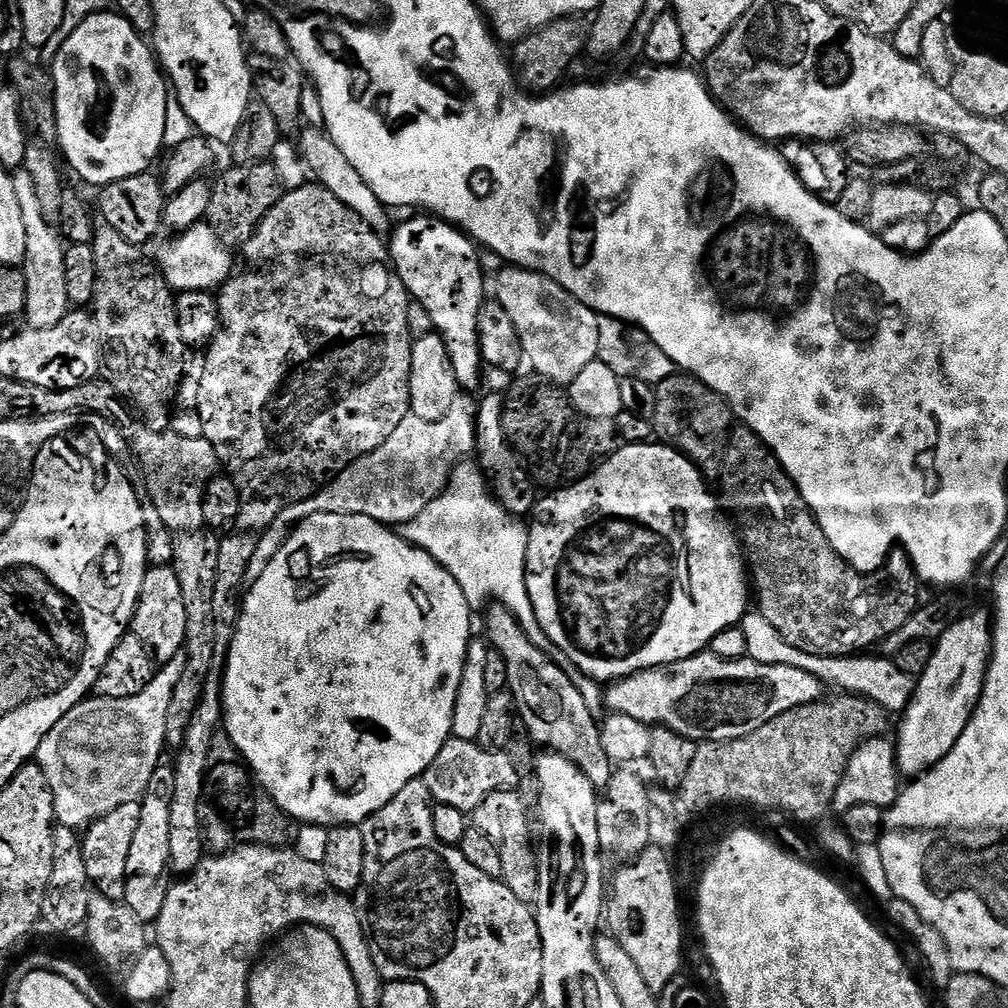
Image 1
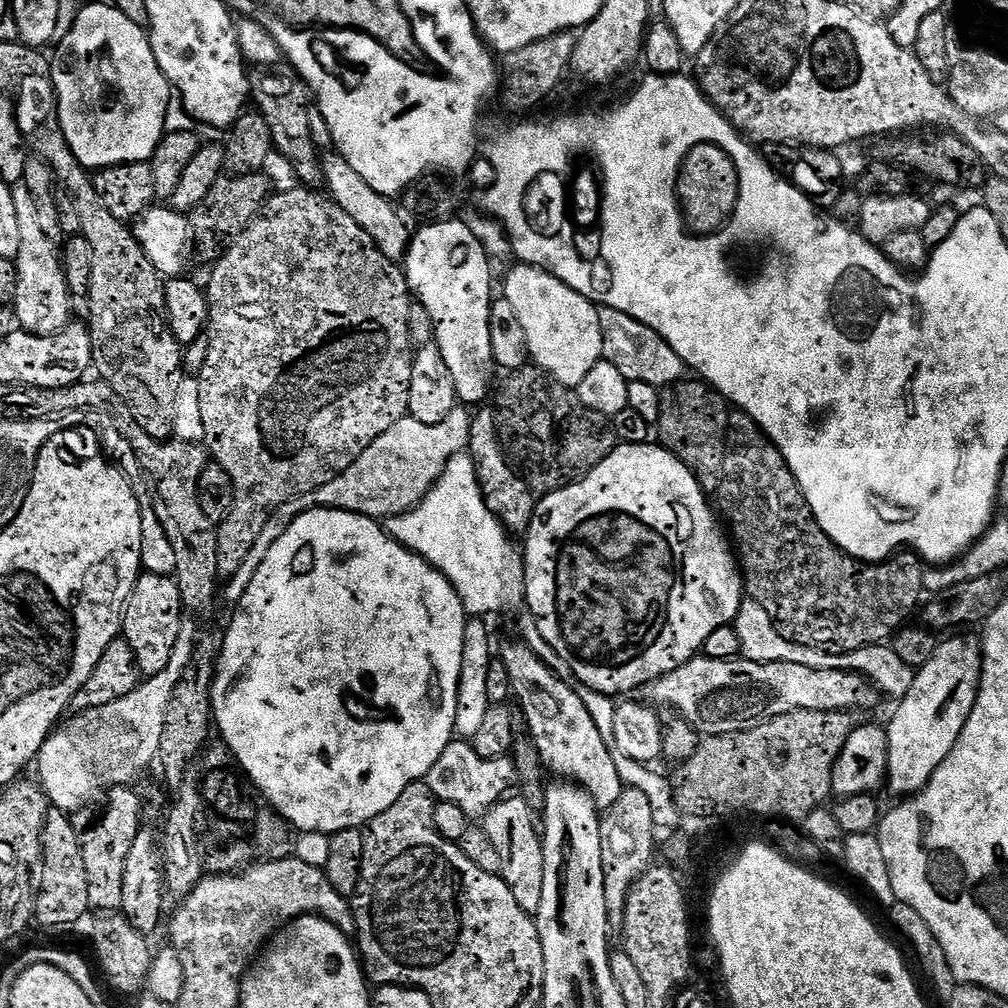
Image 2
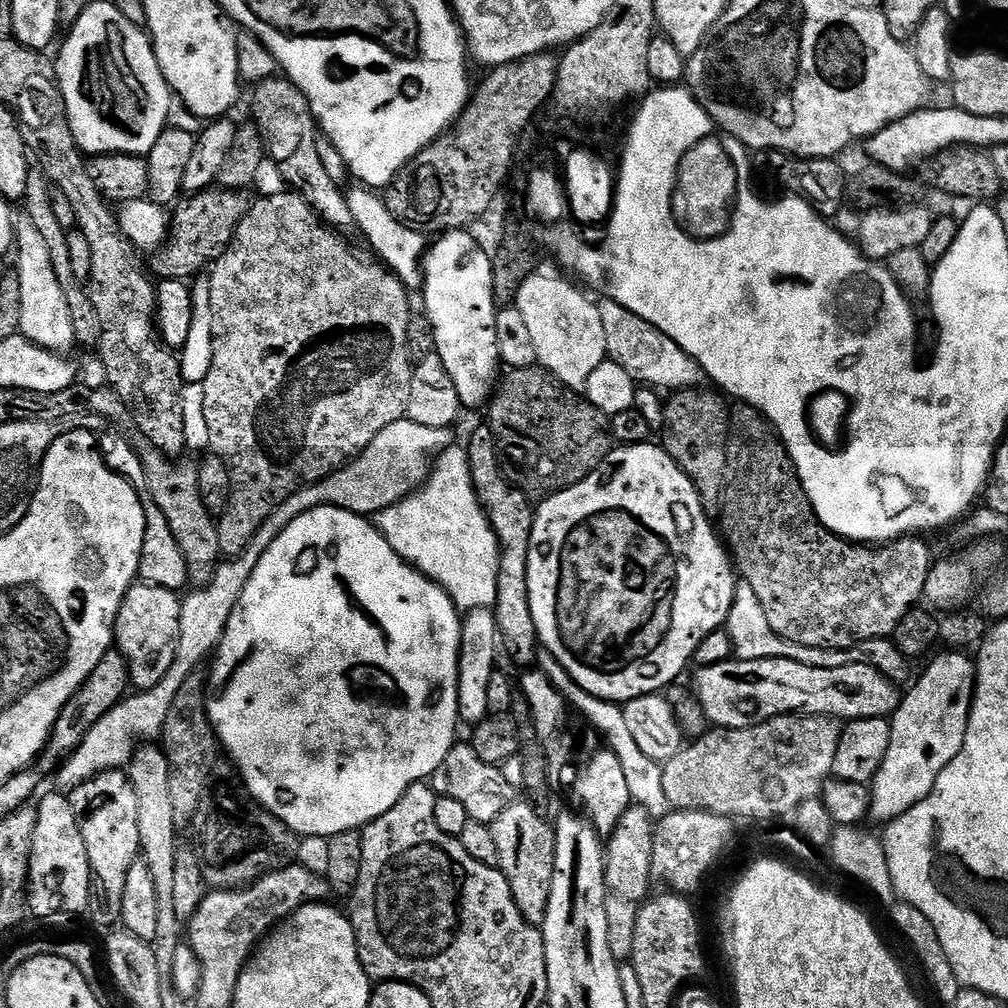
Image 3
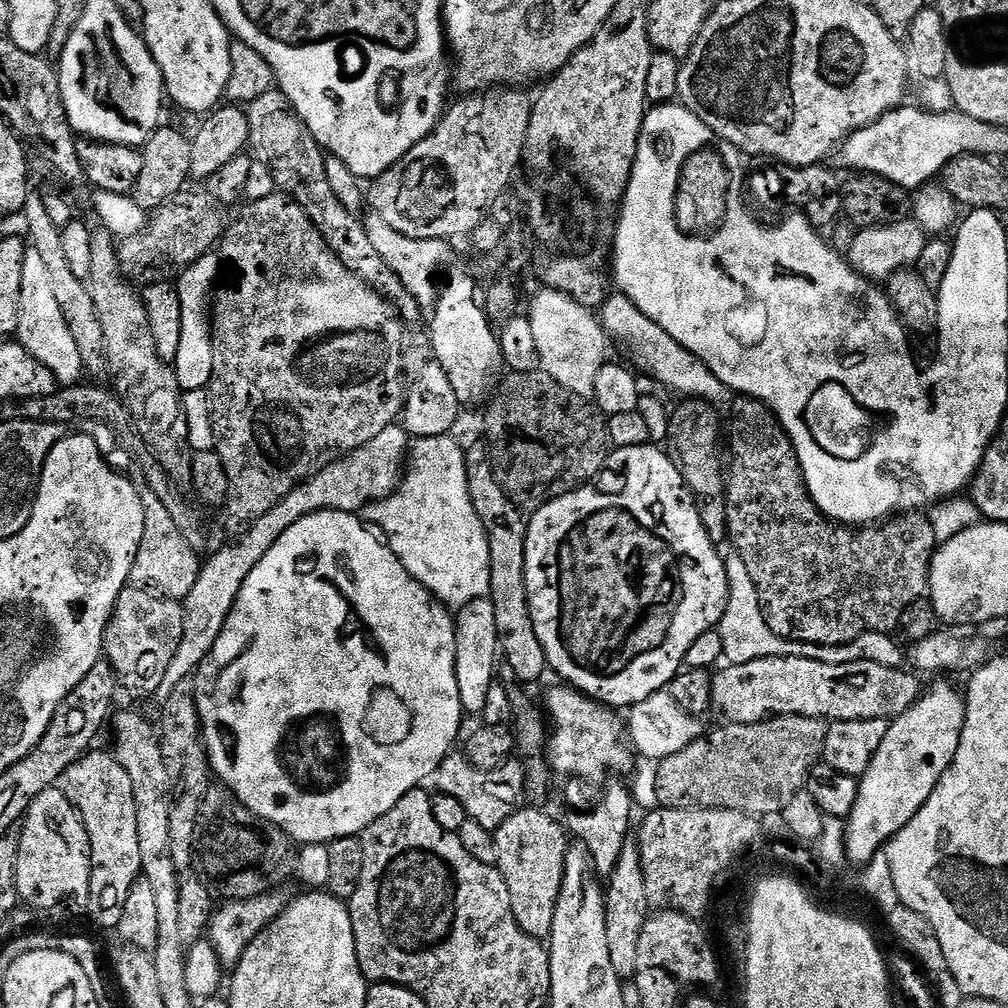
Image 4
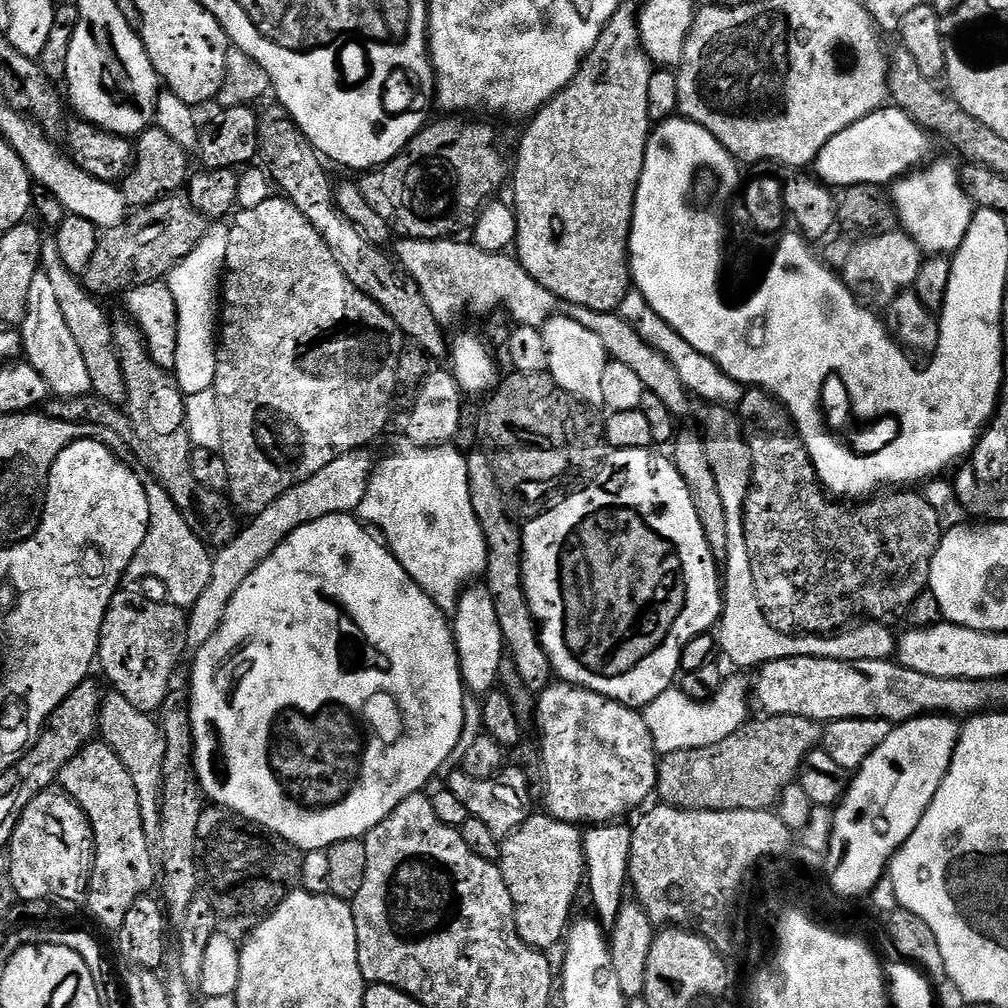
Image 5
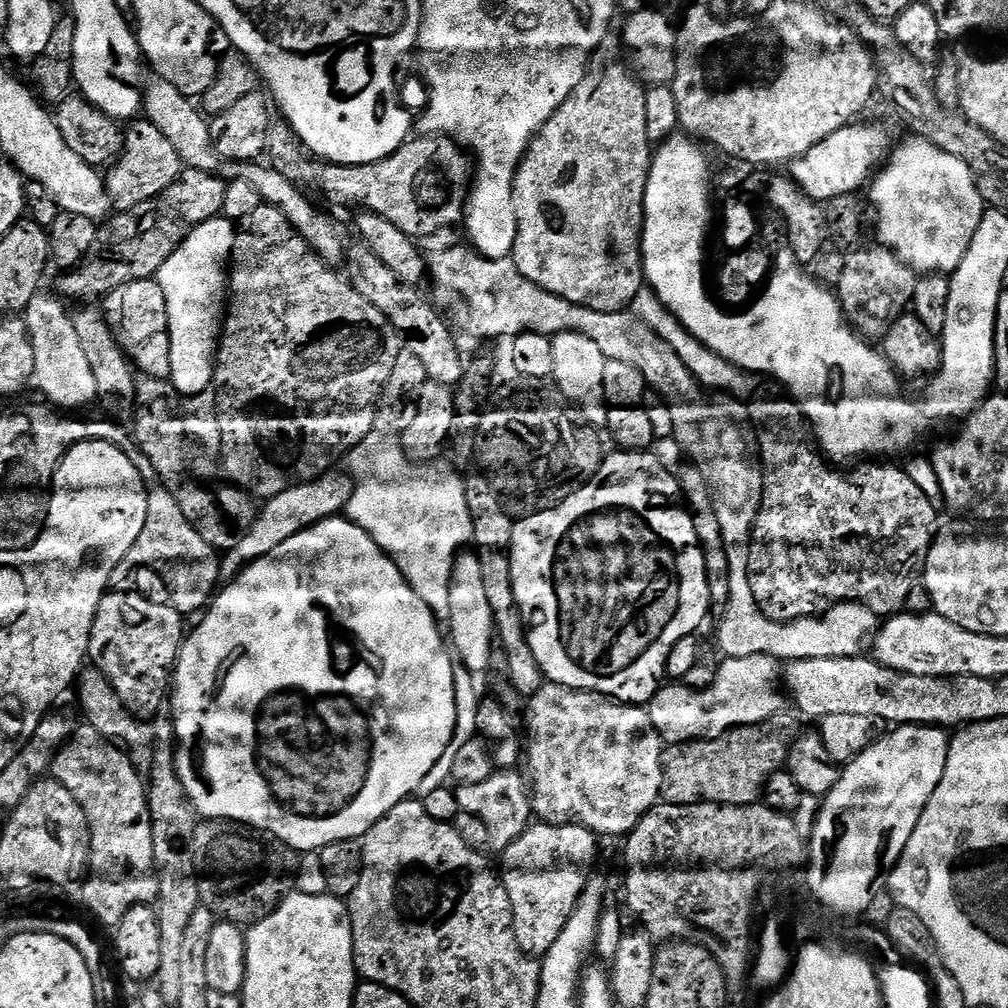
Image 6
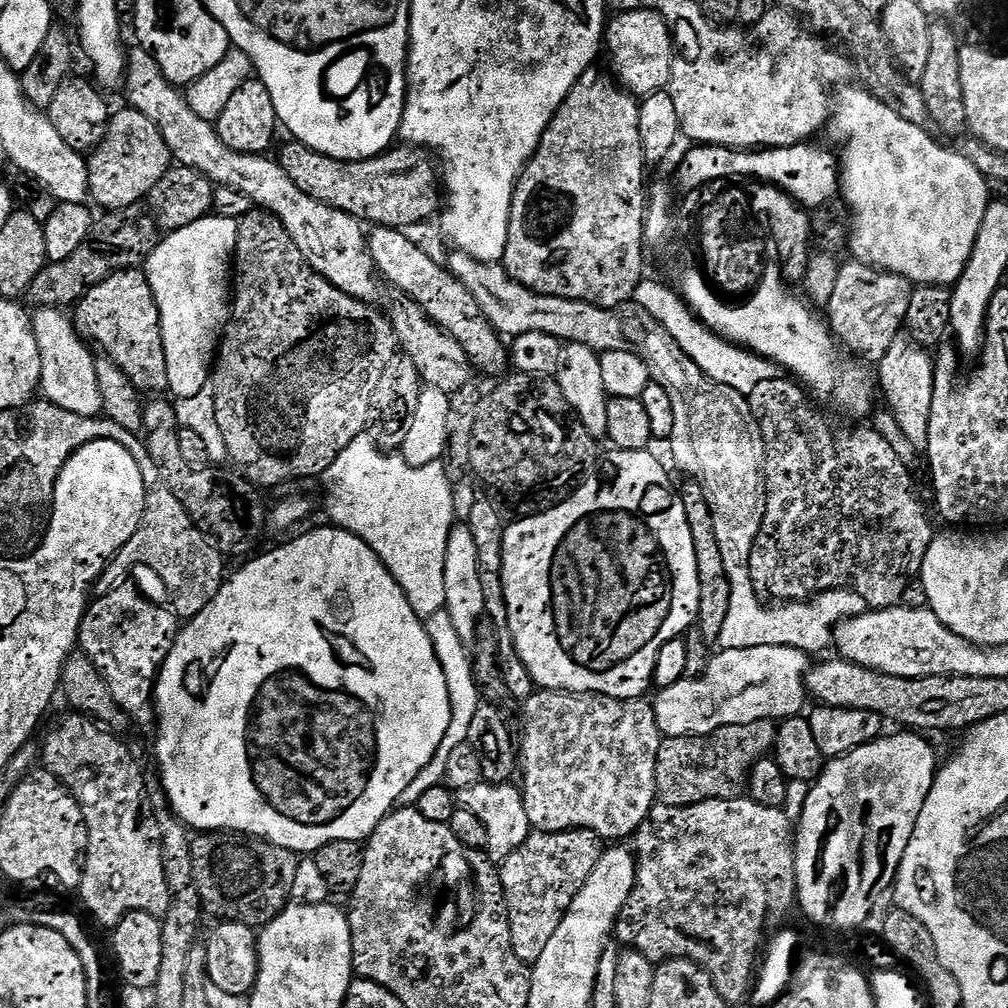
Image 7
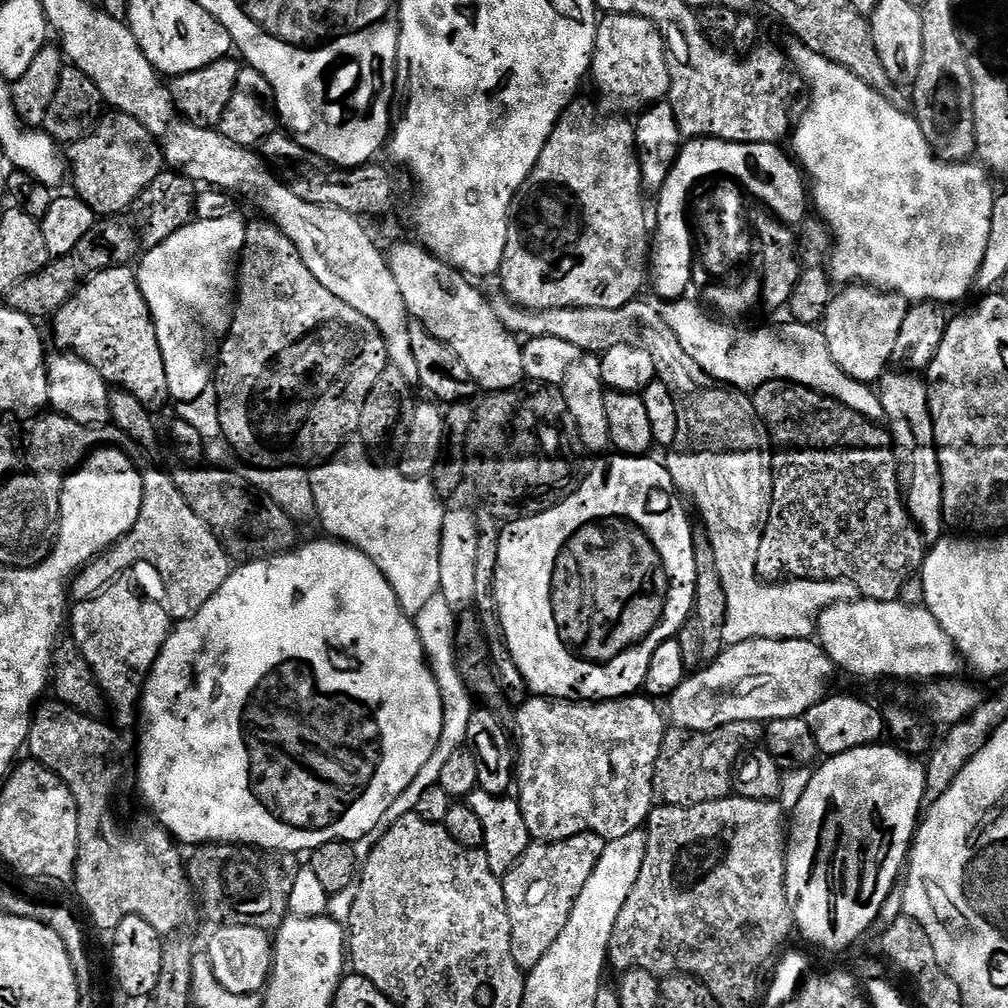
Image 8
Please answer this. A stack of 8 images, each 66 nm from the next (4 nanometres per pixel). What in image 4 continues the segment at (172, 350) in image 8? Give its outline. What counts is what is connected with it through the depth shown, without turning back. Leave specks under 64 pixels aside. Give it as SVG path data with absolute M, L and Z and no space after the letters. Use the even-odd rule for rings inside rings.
M211 251L198 258L178 277L178 291L182 306L182 343L178 346L174 367L181 393L184 394L193 394L200 389L207 389L212 382L214 350L212 349L210 297L213 295L214 285L221 272L222 261L215 251Z

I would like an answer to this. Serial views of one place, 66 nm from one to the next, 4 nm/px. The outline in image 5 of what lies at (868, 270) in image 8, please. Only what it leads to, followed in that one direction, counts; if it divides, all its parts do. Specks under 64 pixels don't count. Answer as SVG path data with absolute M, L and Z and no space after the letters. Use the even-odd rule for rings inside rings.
M944 160L931 164L895 181L890 188L892 203L896 205L899 227L919 246L921 253L955 254L966 238L966 230L970 230L974 205L960 184L957 165Z

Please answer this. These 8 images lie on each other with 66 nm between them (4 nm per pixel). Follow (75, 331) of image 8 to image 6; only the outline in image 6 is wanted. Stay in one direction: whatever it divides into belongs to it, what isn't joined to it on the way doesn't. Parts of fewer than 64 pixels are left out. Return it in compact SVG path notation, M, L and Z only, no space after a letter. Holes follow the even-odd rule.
M135 280L118 286L102 301L102 313L109 330L116 336L121 351L134 365L137 373L168 380L170 370L170 326L166 314L166 294L155 280Z

